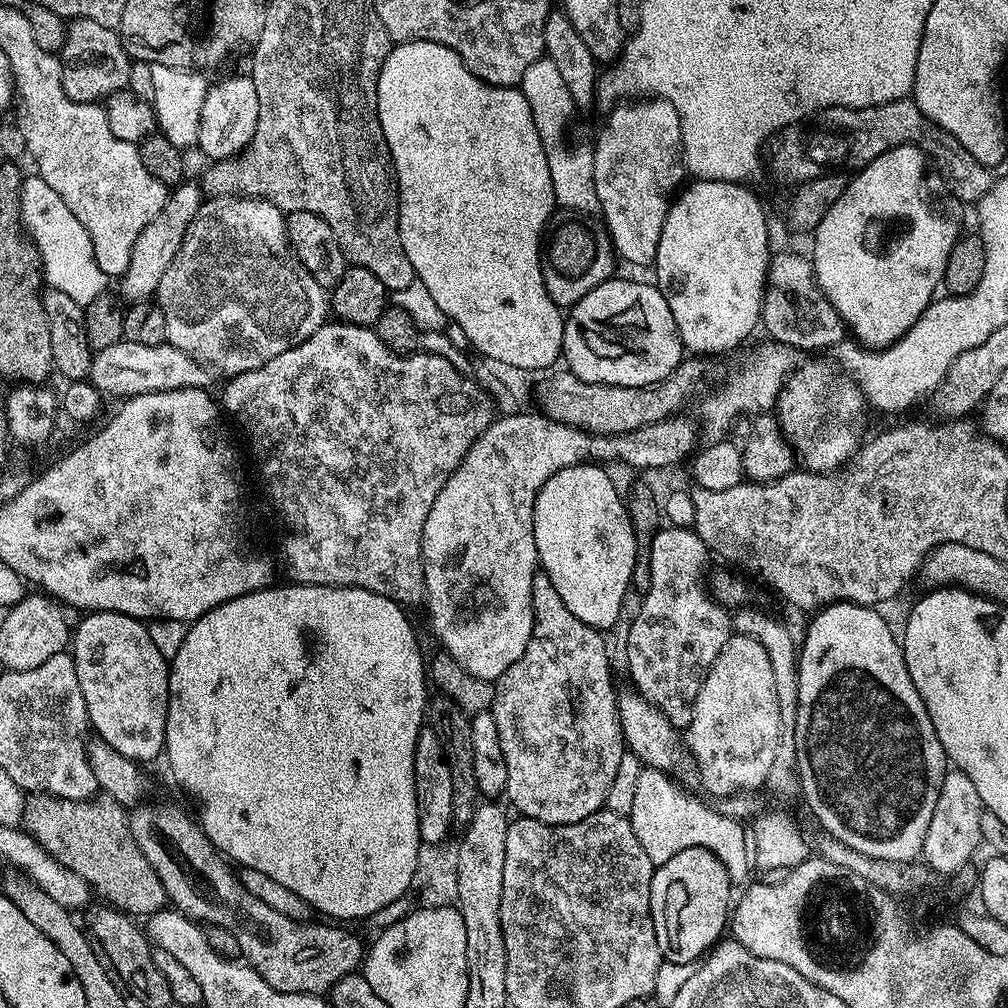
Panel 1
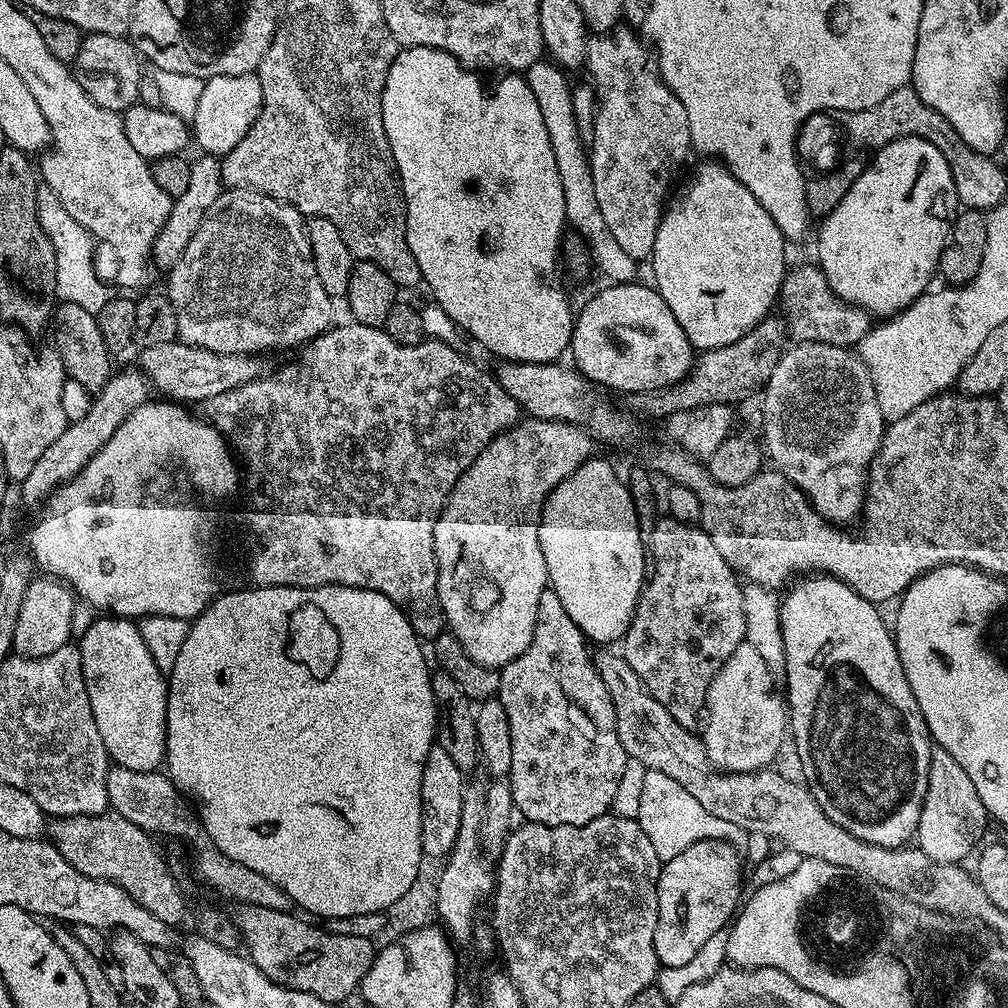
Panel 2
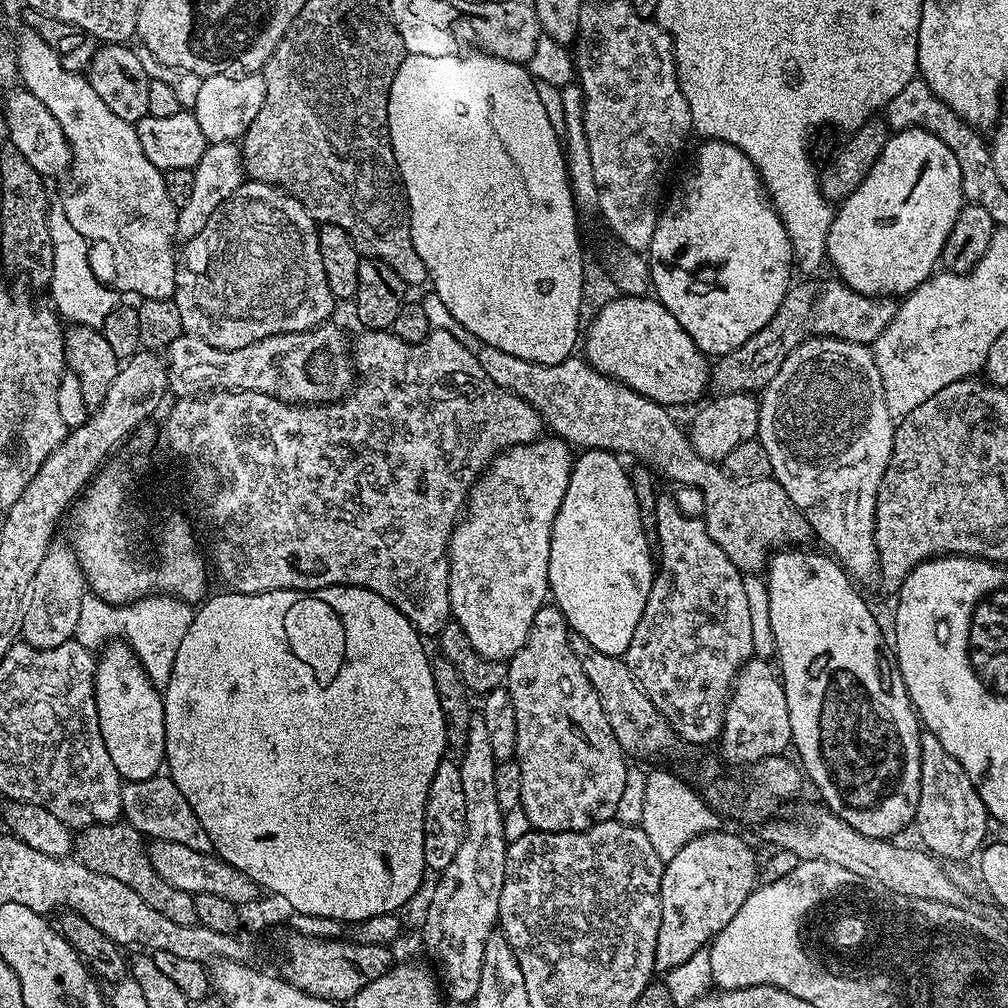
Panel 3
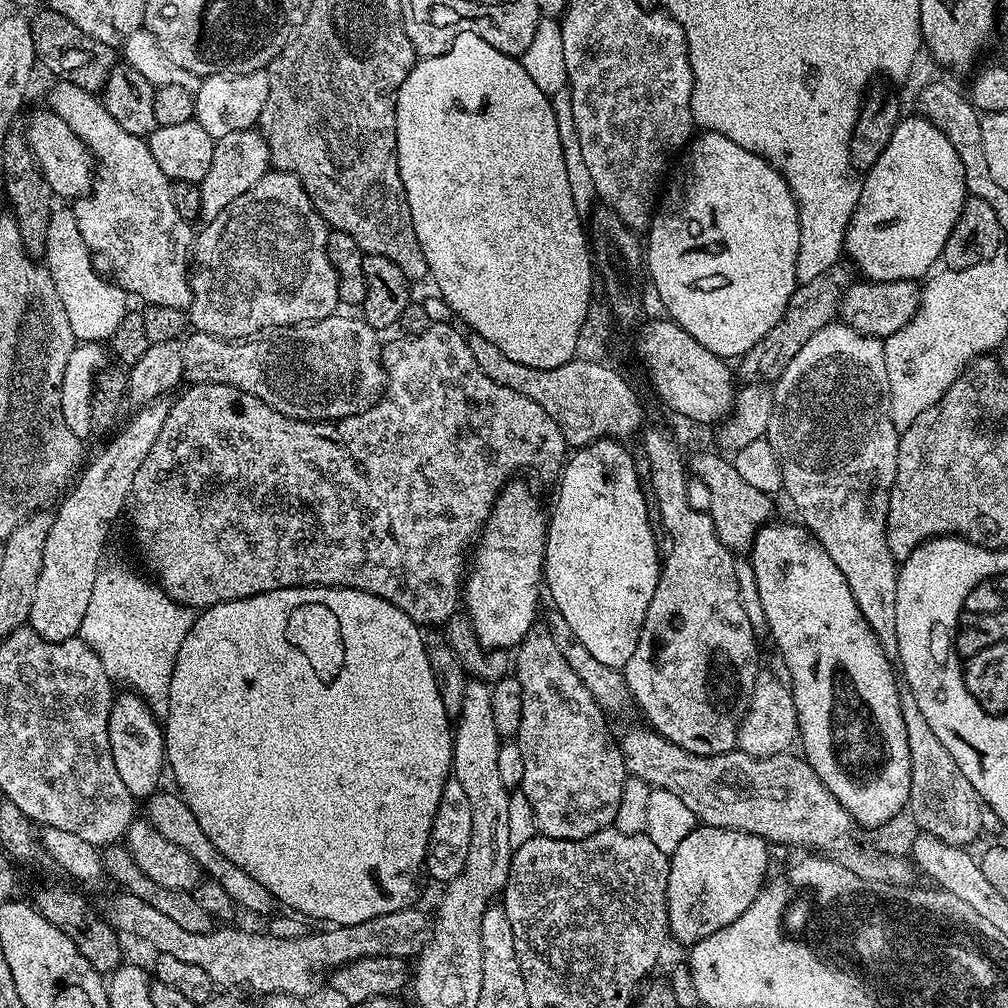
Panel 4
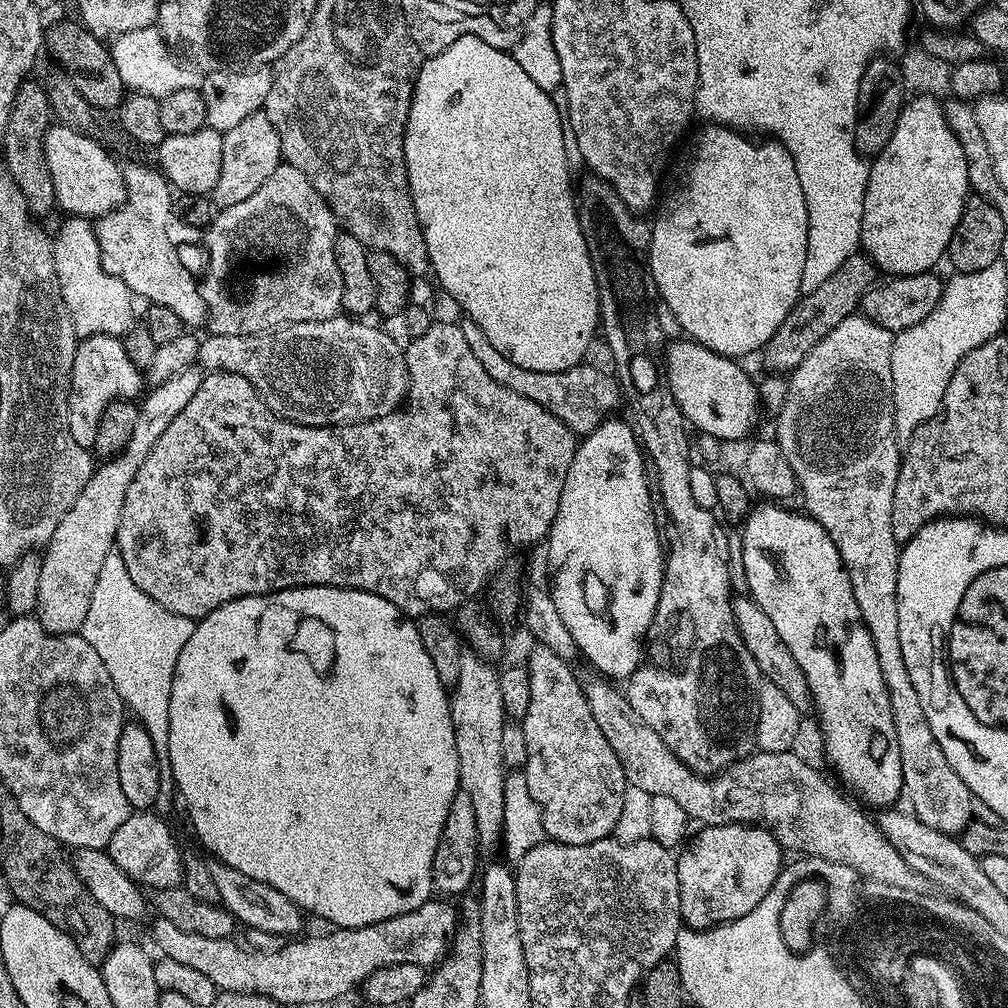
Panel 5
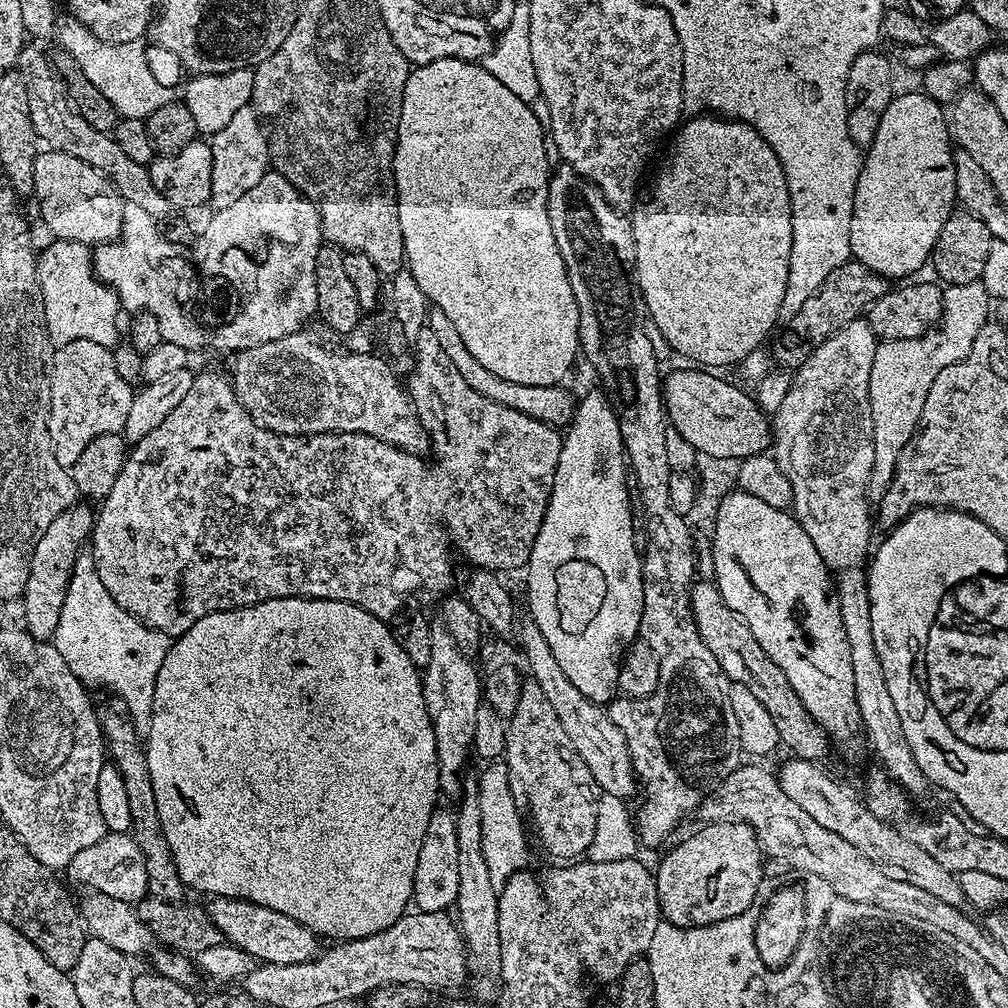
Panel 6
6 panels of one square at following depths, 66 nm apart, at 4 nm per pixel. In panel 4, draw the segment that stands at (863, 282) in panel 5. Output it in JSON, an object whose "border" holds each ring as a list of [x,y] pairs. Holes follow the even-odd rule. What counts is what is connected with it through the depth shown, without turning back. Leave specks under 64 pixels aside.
{"border":[[[839,260],[825,272],[813,278],[812,281],[797,285],[797,288],[788,300],[782,318],[770,332],[760,339],[752,348],[740,358],[740,372],[738,374],[746,382],[774,382],[780,377],[786,366],[790,364],[790,359],[798,354],[799,350],[820,330],[824,325],[835,319],[839,311],[843,289],[851,287],[854,282],[854,268],[851,263]]]}

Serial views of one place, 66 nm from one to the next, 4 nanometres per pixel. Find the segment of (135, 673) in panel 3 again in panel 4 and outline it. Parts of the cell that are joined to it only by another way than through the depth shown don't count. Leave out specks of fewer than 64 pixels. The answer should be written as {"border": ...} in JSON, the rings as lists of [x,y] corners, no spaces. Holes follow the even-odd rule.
{"border":[[[124,690],[112,701],[108,733],[110,754],[114,754],[114,767],[122,777],[126,790],[134,798],[148,798],[161,787],[160,775],[166,772],[164,754],[164,729],[157,715],[151,711],[143,696],[131,690]]]}

